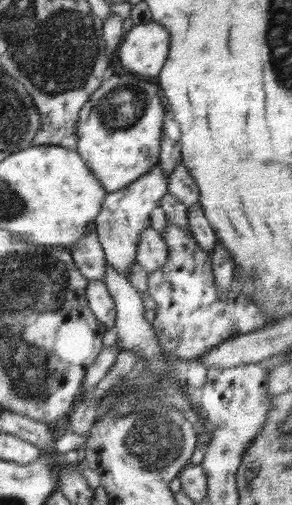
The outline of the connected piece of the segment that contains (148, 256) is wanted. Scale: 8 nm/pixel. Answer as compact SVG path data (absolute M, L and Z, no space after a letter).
M147 227L137 243L136 262L149 275L163 268L168 247L160 232Z

